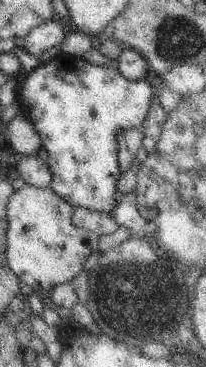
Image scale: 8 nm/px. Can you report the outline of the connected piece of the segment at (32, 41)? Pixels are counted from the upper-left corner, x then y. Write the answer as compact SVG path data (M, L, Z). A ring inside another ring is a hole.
M58 18L50 20L35 27L27 37L25 37L24 50L36 59L39 59L45 51L55 49L63 42L67 35L68 27L66 22Z

